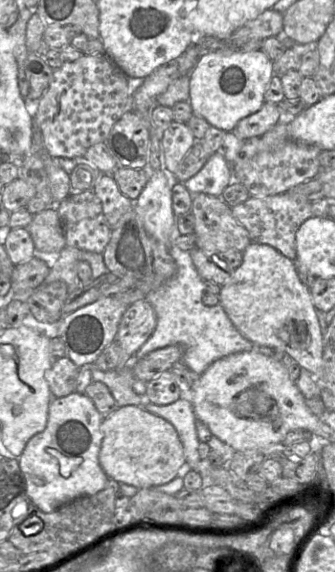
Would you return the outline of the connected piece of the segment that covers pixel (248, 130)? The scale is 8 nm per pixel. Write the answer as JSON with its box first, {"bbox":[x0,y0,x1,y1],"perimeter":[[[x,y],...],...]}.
{"bbox":[232,102,278,140],"perimeter":[[[264,102],[257,112],[241,119],[232,132],[242,140],[260,137],[278,123],[278,118],[278,104]]]}

